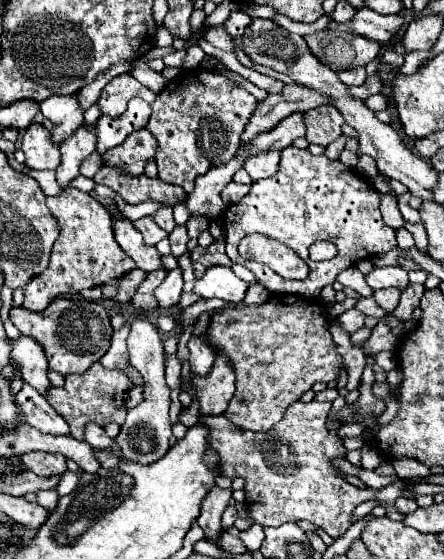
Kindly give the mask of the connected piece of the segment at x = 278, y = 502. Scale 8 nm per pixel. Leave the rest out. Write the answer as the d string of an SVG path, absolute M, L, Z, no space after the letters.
M293 403L285 417L269 433L253 433L233 427L225 415L199 415L199 423L209 431L209 445L219 451L221 477L243 477L247 491L247 511L253 523L259 525L283 525L297 519L311 521L323 527L333 539L341 537L349 529L351 511L363 503L377 499L379 503L394 504L399 491L405 489L401 481L383 487L355 487L341 479L331 465L333 457L345 457L345 447L339 437L331 437L325 429L331 403Z

